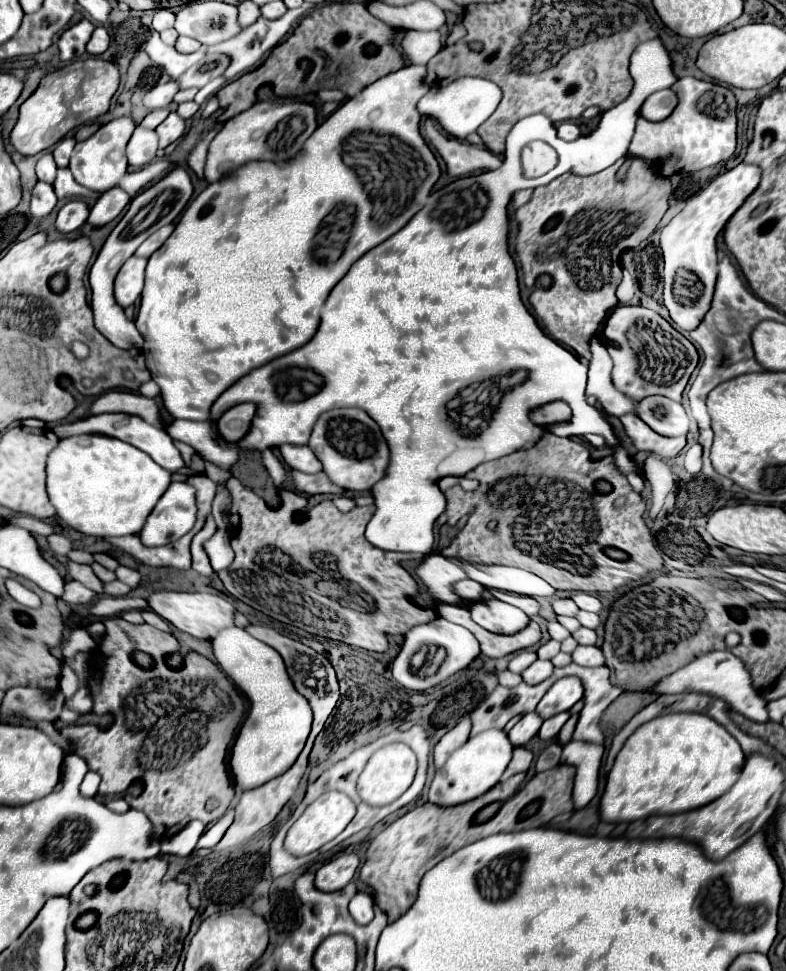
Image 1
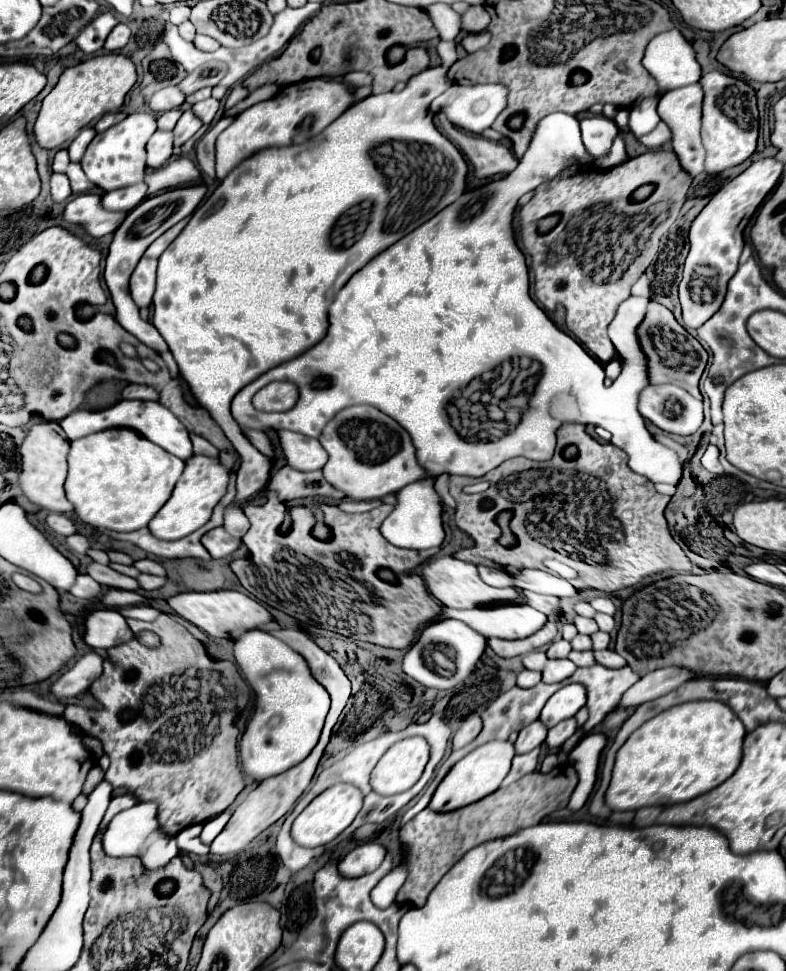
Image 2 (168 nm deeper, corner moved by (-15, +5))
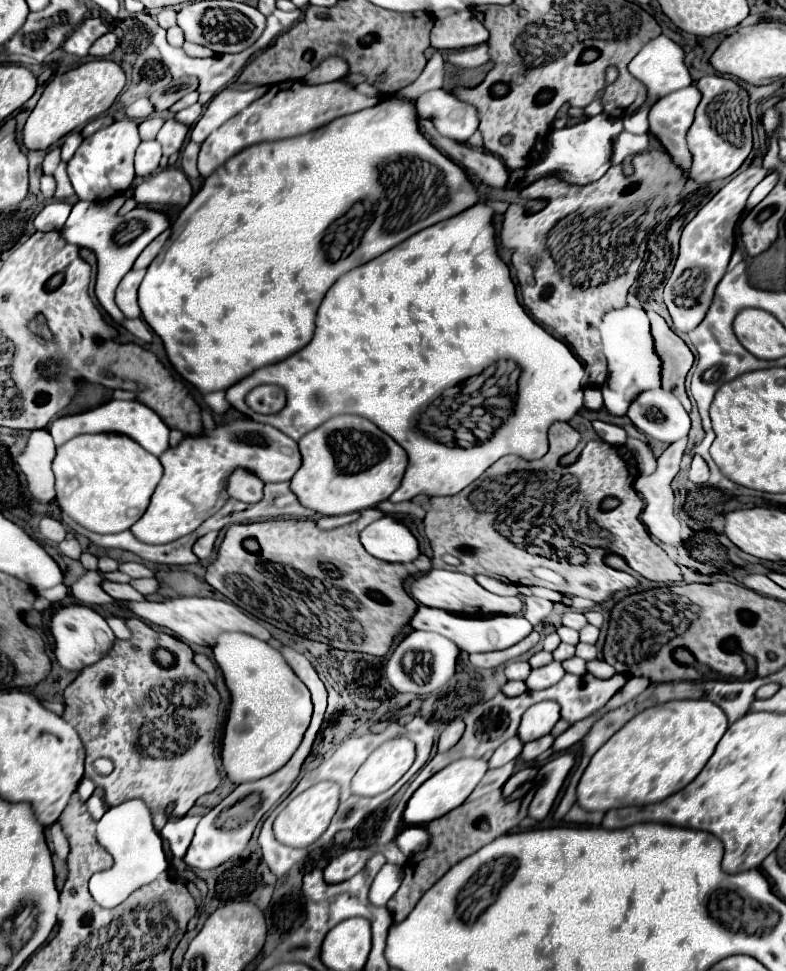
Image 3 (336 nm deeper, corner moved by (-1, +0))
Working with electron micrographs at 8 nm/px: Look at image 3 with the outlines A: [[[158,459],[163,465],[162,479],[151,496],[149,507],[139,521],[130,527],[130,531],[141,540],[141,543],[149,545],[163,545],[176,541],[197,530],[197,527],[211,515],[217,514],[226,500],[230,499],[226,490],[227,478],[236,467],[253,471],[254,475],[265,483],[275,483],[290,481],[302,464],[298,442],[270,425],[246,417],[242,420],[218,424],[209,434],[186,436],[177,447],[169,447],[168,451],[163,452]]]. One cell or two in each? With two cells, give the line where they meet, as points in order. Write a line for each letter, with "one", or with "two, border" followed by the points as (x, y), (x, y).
A: one

